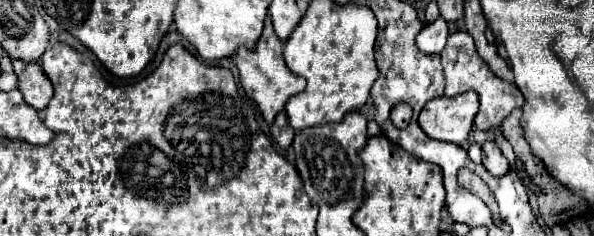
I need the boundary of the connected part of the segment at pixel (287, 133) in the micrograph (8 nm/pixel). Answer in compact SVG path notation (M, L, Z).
M279 112L275 122L271 124L271 136L273 140L281 146L281 148L289 148L291 142L293 142L293 128L289 126L289 120L287 120L287 114L285 112Z

